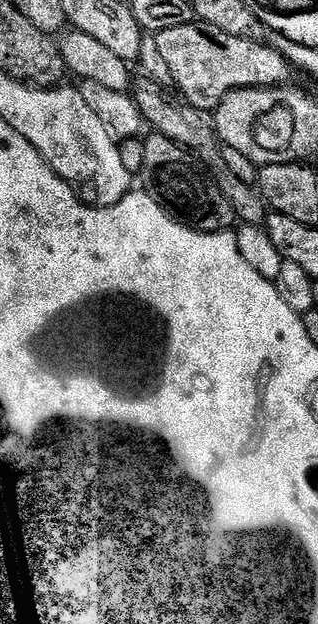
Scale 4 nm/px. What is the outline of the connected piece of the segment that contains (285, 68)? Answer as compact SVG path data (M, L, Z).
M192 22L173 26L169 30L161 30L154 33L153 40L168 74L175 79L174 87L181 93L182 99L204 110L218 108L222 100L236 88L273 88L286 85L290 81L287 79L290 78L291 72L293 73L292 61L288 57L286 60L277 49L271 48L272 46L237 38L233 34L225 34L202 22Z

